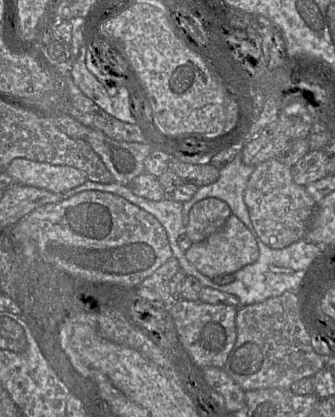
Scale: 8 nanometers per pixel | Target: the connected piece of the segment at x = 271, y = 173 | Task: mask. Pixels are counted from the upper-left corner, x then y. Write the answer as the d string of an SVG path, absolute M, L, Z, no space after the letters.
M277 158L268 159L255 166L247 182L244 201L258 237L272 249L283 249L303 239L316 208L316 202L307 193L305 186L293 181L292 167Z

